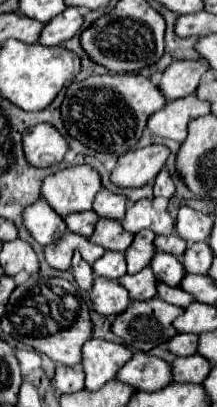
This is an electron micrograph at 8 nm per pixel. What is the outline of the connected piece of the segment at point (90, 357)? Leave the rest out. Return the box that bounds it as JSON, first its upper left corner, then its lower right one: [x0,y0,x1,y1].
[82,339,132,391]

